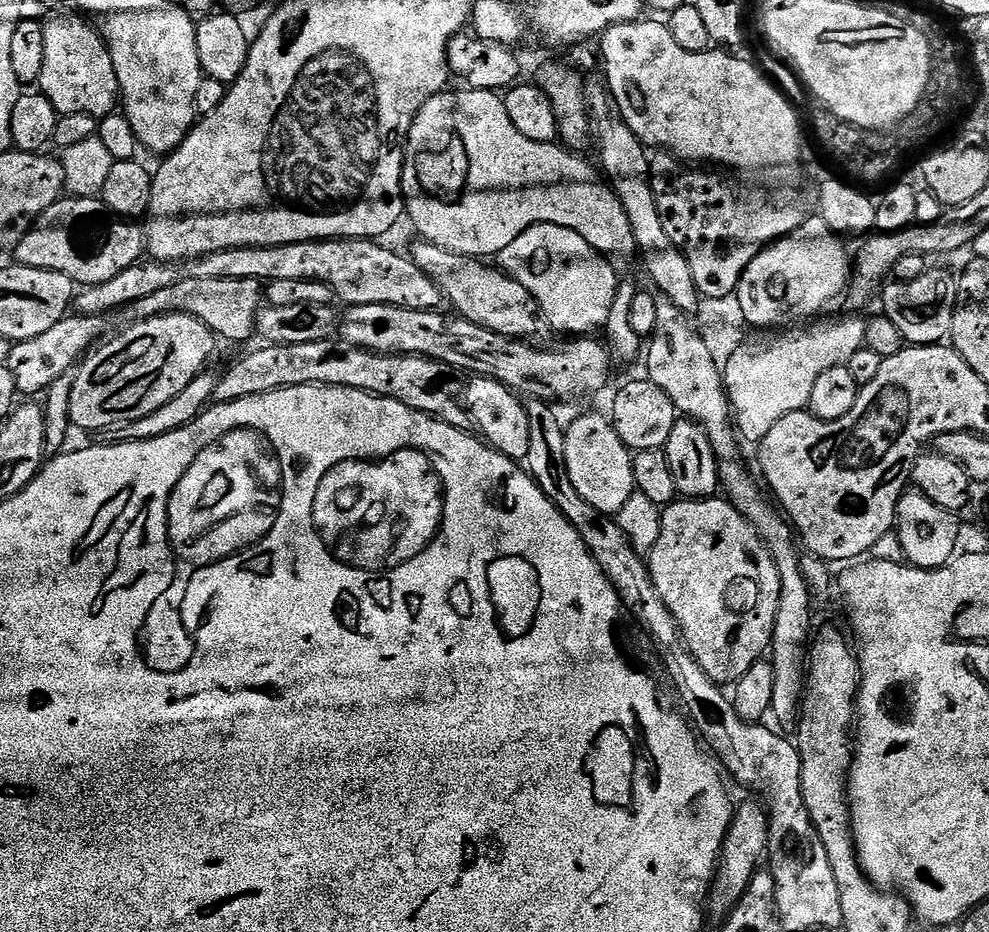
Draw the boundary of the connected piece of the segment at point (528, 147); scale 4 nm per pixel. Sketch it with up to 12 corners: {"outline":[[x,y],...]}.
{"outline":[[439,92],[404,145],[404,207],[442,250],[535,224],[637,255],[581,153],[530,142],[495,92]]}

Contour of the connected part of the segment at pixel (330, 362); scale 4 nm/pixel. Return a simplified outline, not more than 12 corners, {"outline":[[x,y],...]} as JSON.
{"outline":[[335,339],[268,344],[222,372],[216,404],[357,388],[465,430],[453,369]]}

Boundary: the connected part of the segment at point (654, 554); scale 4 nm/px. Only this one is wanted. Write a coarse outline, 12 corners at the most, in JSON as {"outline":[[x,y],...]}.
{"outline":[[727,499],[661,511],[646,556],[716,685],[765,659],[782,590]]}

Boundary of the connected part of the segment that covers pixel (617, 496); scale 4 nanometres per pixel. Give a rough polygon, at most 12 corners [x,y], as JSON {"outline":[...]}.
{"outline":[[607,415],[567,425],[574,490],[605,514],[636,491],[633,453]]}

